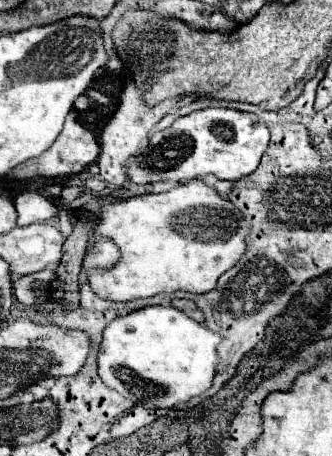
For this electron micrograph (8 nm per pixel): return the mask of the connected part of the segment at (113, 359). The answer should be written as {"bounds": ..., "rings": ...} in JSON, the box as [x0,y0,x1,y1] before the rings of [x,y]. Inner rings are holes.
{"bounds":[98,305,222,409],"rings":[[[156,305],[132,311],[114,319],[102,335],[98,353],[98,375],[106,387],[118,391],[126,399],[140,403],[148,409],[172,409],[172,403],[186,403],[192,397],[206,393],[212,387],[212,379],[218,373],[218,345],[222,335],[210,331],[206,325],[190,319],[184,311],[172,305]]]}

